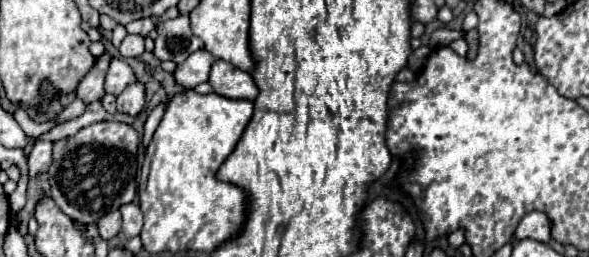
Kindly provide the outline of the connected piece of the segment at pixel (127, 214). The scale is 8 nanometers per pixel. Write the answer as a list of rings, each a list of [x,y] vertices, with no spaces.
[[[127,203],[121,207],[121,215],[123,215],[123,233],[125,237],[135,237],[139,235],[141,227],[143,227],[143,213],[139,209],[137,203]]]

